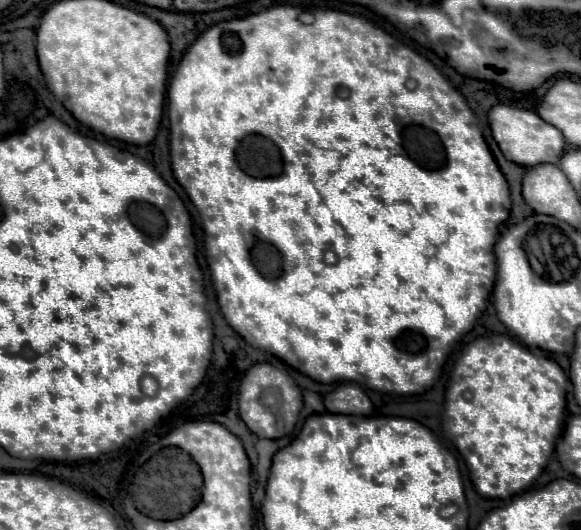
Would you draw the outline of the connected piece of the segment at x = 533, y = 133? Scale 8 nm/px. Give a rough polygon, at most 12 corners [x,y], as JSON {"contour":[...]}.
{"contour":[[498,104],[488,122],[506,160],[558,164],[564,136],[536,112]]}

